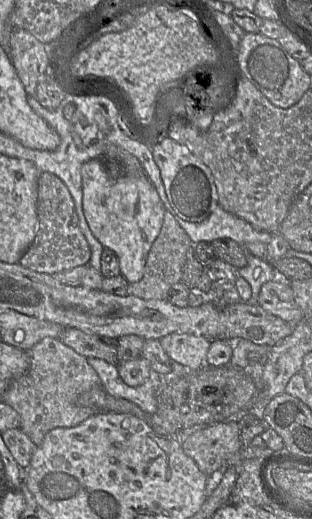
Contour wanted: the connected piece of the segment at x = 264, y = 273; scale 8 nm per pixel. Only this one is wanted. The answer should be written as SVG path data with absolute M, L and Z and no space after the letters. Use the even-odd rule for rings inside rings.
M261 242L249 243L245 246L247 265L238 269L238 277L245 279L252 290L247 304L257 304L262 286L270 281L289 282L276 267L268 263L267 245Z

